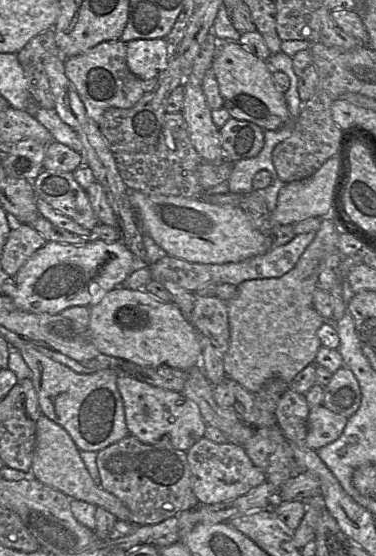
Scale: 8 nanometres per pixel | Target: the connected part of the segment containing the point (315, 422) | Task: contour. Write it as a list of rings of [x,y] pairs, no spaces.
[[[323,405],[312,408],[308,418],[305,445],[318,450],[337,440],[343,432],[348,418],[338,415]]]

